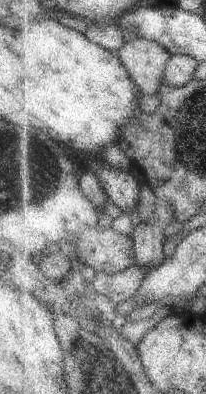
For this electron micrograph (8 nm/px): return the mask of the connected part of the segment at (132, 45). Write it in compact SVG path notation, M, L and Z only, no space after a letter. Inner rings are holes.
M138 38L127 41L118 52L137 81L142 95L158 94L165 83L166 67L173 54L159 42Z

